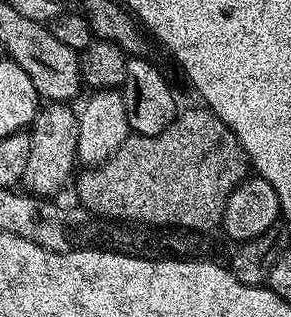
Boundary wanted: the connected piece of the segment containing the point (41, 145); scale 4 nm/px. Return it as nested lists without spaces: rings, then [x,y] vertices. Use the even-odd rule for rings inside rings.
[[[50,102],[43,105],[28,127],[30,136],[28,164],[24,167],[21,185],[39,199],[46,200],[51,196],[58,196],[54,194],[60,193],[65,188],[66,181],[68,181],[68,186],[75,173],[74,166],[76,167],[78,162],[78,153],[76,152],[78,115],[75,107],[72,107],[73,105],[65,102]]]

